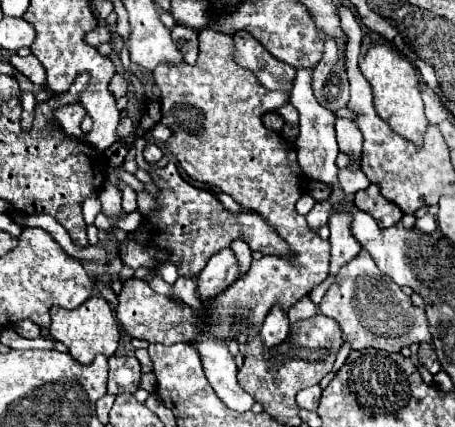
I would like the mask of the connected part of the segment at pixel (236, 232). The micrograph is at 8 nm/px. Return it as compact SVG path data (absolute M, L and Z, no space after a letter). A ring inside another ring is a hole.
M169 162L165 168L149 170L153 184L159 188L157 204L159 208L145 214L141 224L135 232L129 232L123 242L119 242L119 256L123 264L127 264L131 270L137 268L153 268L159 262L171 262L177 266L179 276L193 278L197 276L209 258L225 248L231 246L233 240L241 238L249 244L249 248L261 250L263 254L287 254L285 242L277 236L273 228L267 226L267 222L255 214L255 212L239 212L233 214L207 190L195 188L189 182L181 178L177 172L177 166Z

